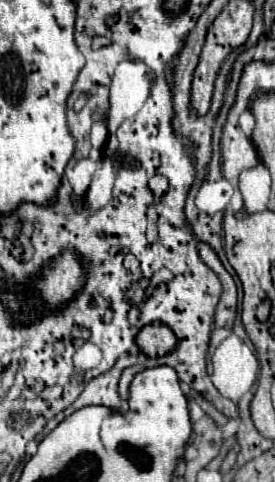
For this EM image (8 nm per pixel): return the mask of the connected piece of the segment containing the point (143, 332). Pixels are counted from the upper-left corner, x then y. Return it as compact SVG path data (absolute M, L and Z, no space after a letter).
M162 323L146 325L138 331L136 345L148 357L162 357L176 347L176 335L170 331L170 327Z

